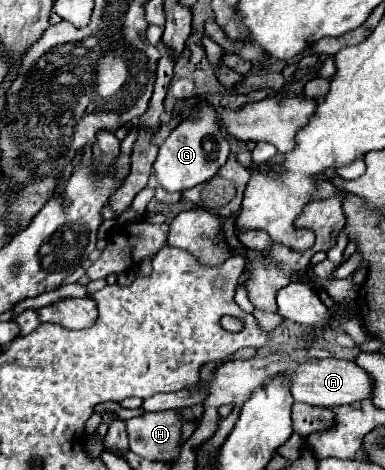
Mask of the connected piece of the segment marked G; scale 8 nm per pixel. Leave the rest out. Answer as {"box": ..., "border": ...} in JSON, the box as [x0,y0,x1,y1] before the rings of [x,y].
{"box":[153,104,229,192],"border":[[[201,104],[199,112],[187,120],[183,120],[159,146],[157,160],[153,164],[157,182],[167,192],[183,192],[197,184],[211,180],[223,162],[229,158],[229,144],[225,134],[219,130],[215,122],[213,108]]]}

